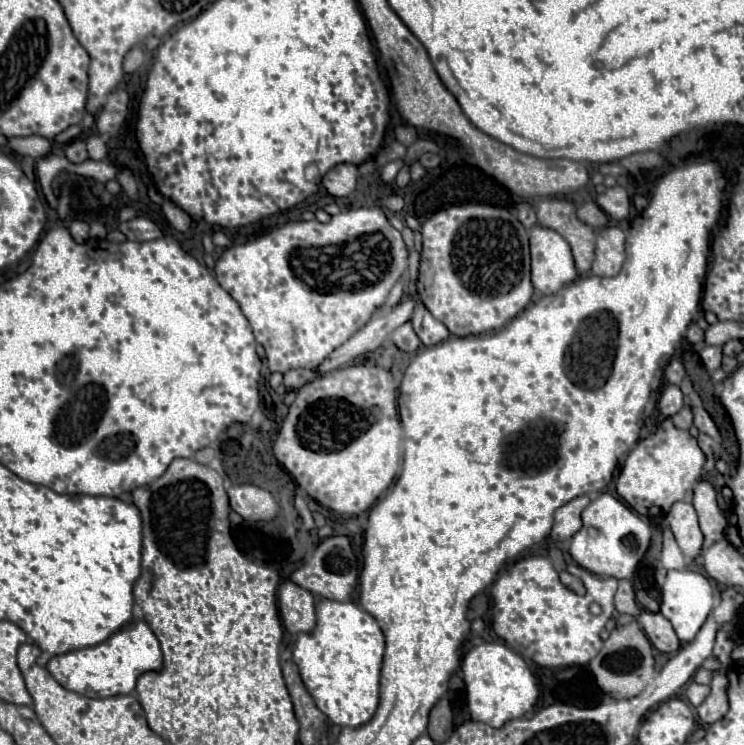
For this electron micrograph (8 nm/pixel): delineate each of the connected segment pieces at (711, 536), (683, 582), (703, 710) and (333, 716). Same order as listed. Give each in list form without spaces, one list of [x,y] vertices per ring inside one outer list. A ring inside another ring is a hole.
[[[700,480],[694,486],[694,500],[692,506],[698,512],[700,528],[704,532],[704,548],[724,538],[726,518],[722,516],[718,502],[716,502],[716,490],[708,480]]]
[[[672,570],[666,576],[666,582],[662,586],[662,602],[660,602],[660,612],[672,622],[680,642],[690,642],[704,620],[708,618],[710,610],[714,608],[714,596],[712,596],[712,586],[706,576],[702,576],[696,570]]]
[[[716,674],[710,682],[708,698],[698,706],[698,716],[704,724],[718,722],[728,712],[728,678]]]
[[[318,600],[316,604],[316,628],[312,632],[298,634],[298,640],[294,644],[294,662],[300,670],[300,676],[314,698],[316,706],[338,726],[358,728],[366,724],[380,702],[380,668],[382,668],[382,656],[384,656],[384,634],[366,610],[362,612],[352,602],[336,602],[336,600]]]

